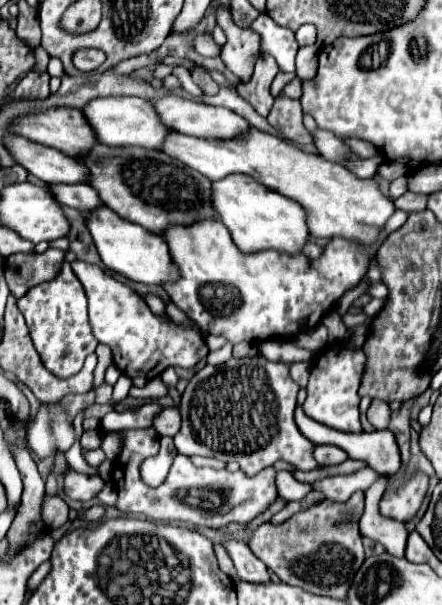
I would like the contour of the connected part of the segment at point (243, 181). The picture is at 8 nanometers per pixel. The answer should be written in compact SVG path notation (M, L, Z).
M231 174L229 178L213 182L213 208L229 228L237 248L245 254L277 250L281 254L299 256L303 246L311 240L307 212L301 204L243 174Z

